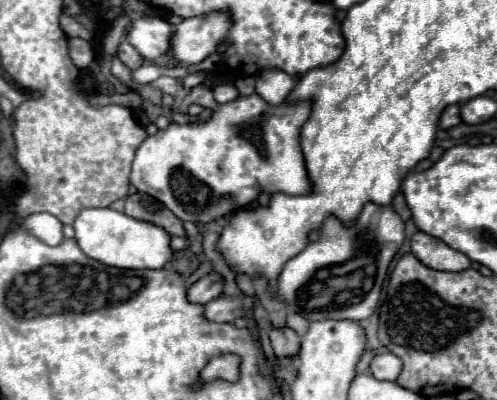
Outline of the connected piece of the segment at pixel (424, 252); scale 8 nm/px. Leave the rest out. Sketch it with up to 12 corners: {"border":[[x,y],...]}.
{"border":[[417,231],[411,253],[431,269],[463,271],[471,261],[441,239]]}

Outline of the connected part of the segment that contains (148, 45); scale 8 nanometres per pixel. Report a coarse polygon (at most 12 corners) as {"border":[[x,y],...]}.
{"border":[[161,17],[133,21],[127,41],[151,63],[171,69],[173,27]]}

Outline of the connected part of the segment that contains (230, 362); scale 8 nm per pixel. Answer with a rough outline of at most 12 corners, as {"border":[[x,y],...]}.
{"border":[[215,355],[201,381],[237,381],[237,355]]}

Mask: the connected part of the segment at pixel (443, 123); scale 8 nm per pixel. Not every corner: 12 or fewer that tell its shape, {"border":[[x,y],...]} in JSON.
{"border":[[449,105],[439,119],[441,129],[461,123],[459,105]]}

